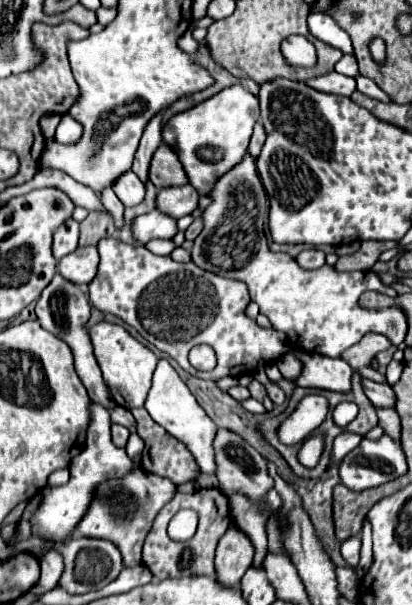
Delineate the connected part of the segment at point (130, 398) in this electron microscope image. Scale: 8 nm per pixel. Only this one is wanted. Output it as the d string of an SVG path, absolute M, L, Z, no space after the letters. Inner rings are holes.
M101 321L101 323L93 325L89 329L89 337L91 337L95 359L99 361L103 379L109 385L115 403L128 410L143 407L147 393L151 389L151 377L153 377L153 371L157 365L155 353L151 349L147 349L145 345L141 345L121 325L115 325L115 323ZM113 387L115 387L115 392L119 392L119 395L113 393Z

